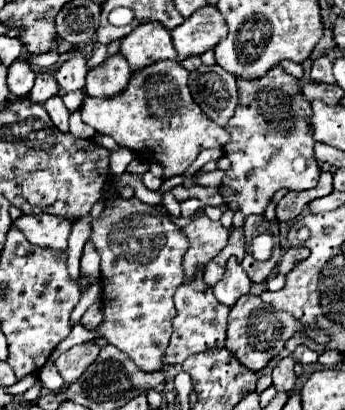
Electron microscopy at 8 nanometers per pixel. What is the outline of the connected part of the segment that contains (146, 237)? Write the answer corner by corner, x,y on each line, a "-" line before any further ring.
117,198
107,206
97,220
93,220
91,240
101,256
101,288
103,288
103,322
95,332
109,344
125,352
141,370
153,372
163,368
163,354
171,338
171,320
175,318
173,292
183,282
185,272
181,266
187,250
187,238
179,226
175,226
165,214
159,214
153,206
143,204
137,198

